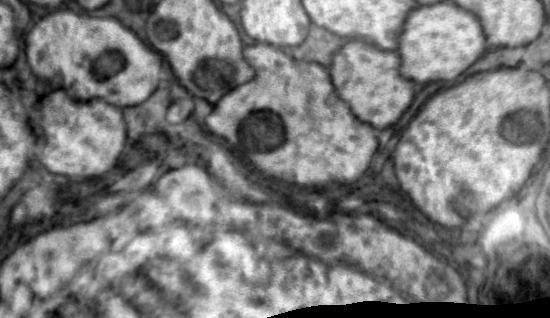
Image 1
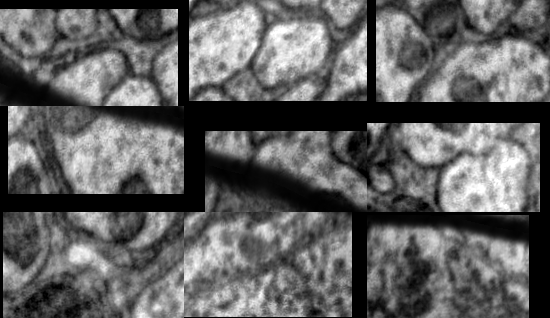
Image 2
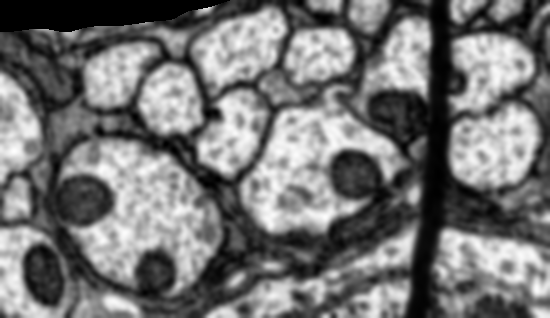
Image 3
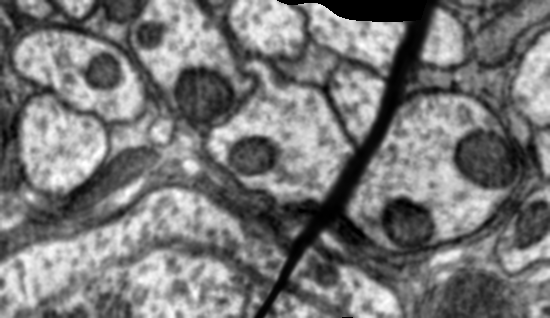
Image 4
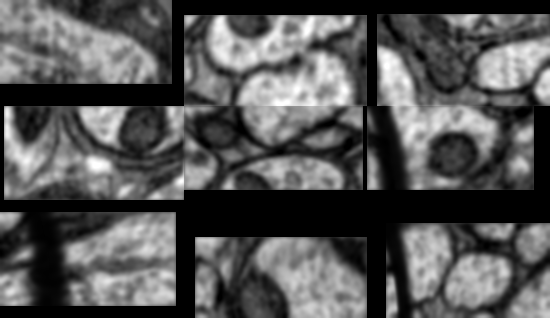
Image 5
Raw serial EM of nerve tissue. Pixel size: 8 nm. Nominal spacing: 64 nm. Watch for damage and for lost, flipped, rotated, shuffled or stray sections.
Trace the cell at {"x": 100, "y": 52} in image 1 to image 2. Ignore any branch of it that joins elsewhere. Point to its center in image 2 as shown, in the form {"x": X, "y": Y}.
{"x": 478, "y": 87}

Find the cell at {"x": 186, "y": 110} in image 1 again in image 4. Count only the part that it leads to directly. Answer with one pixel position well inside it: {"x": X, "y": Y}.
{"x": 160, "y": 134}

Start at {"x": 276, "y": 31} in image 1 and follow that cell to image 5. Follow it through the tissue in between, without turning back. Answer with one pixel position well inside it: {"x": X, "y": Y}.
{"x": 479, "y": 279}

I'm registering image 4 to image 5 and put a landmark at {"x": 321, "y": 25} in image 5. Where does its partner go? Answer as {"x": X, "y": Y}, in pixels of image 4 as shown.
{"x": 44, "y": 73}

